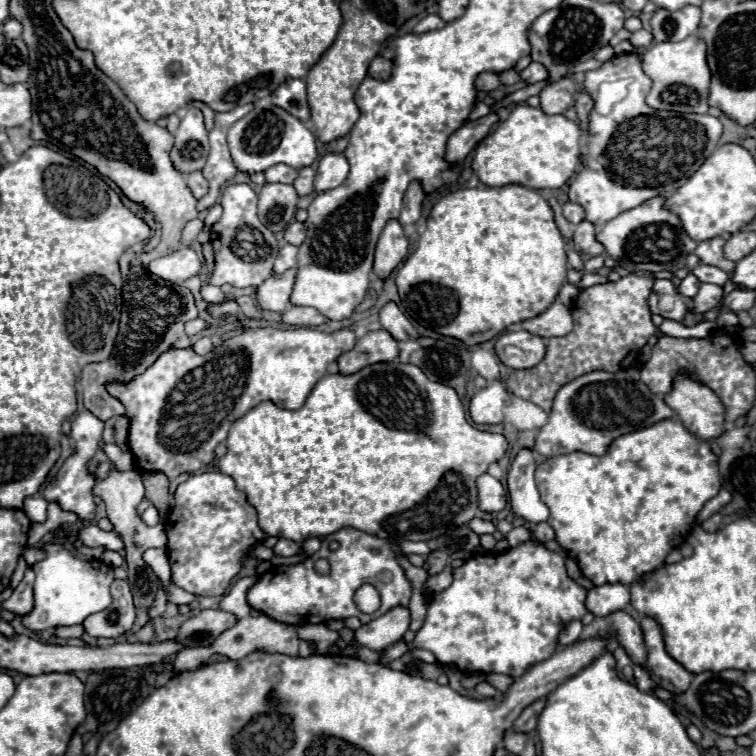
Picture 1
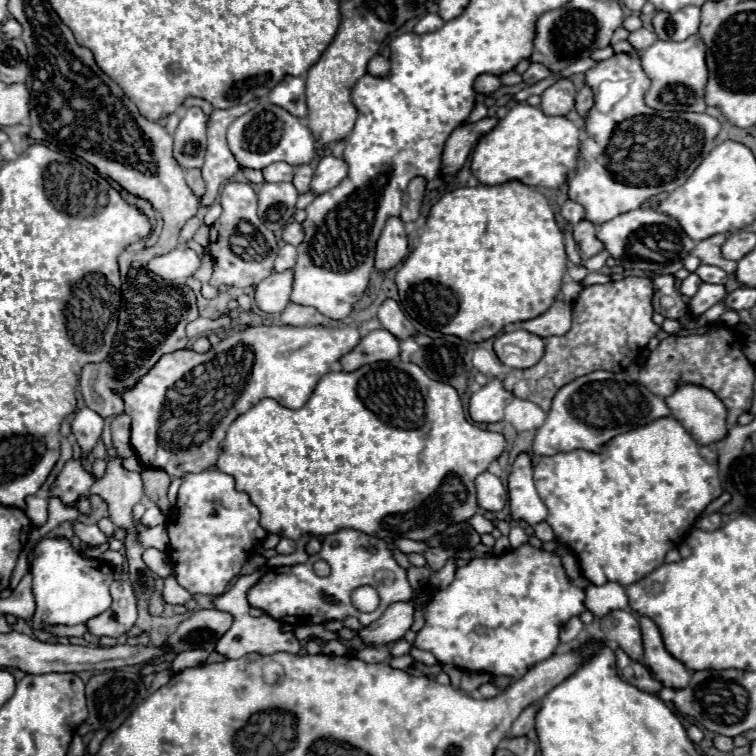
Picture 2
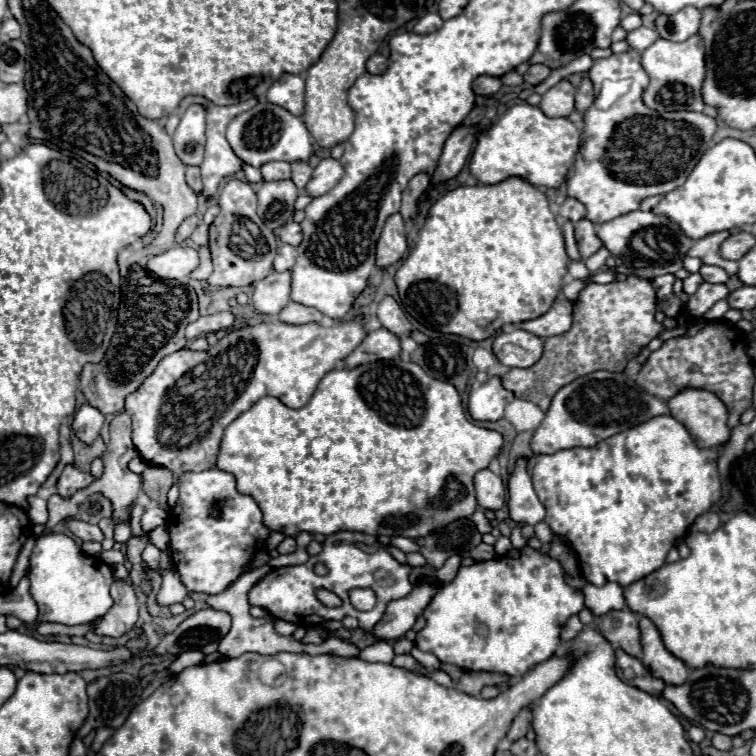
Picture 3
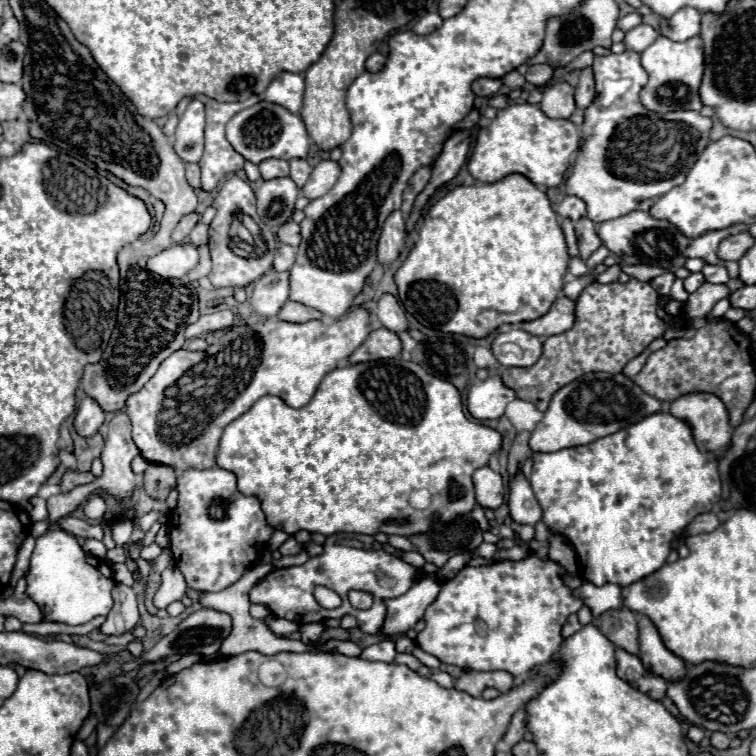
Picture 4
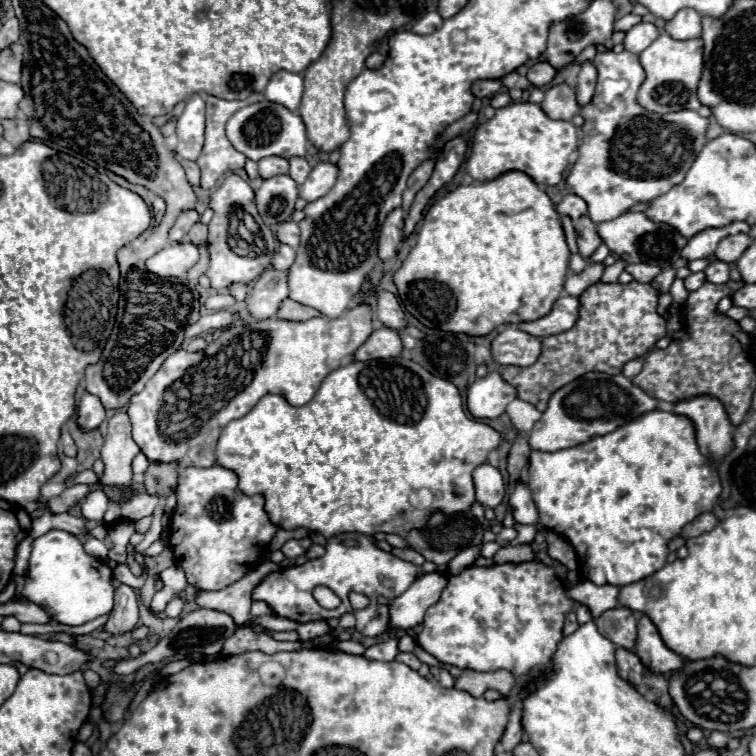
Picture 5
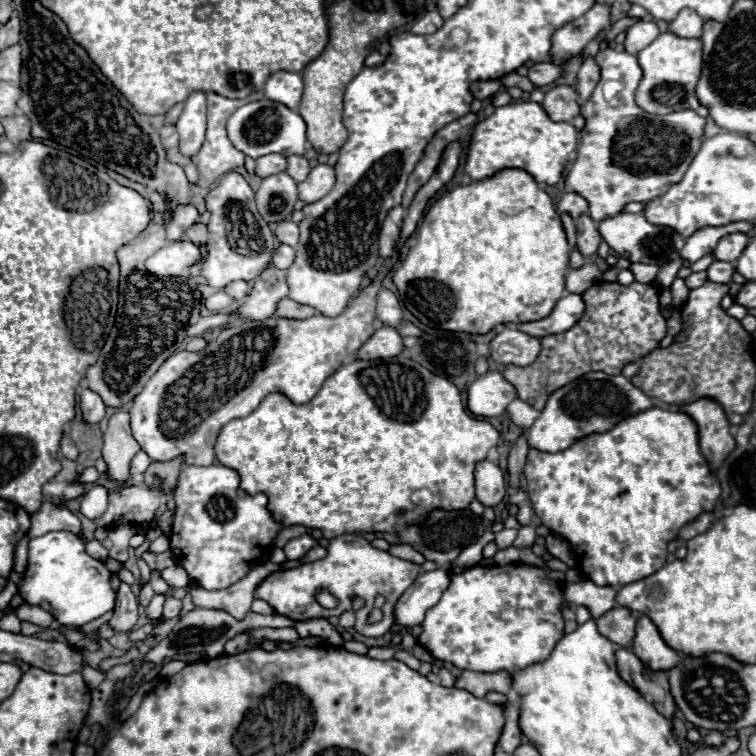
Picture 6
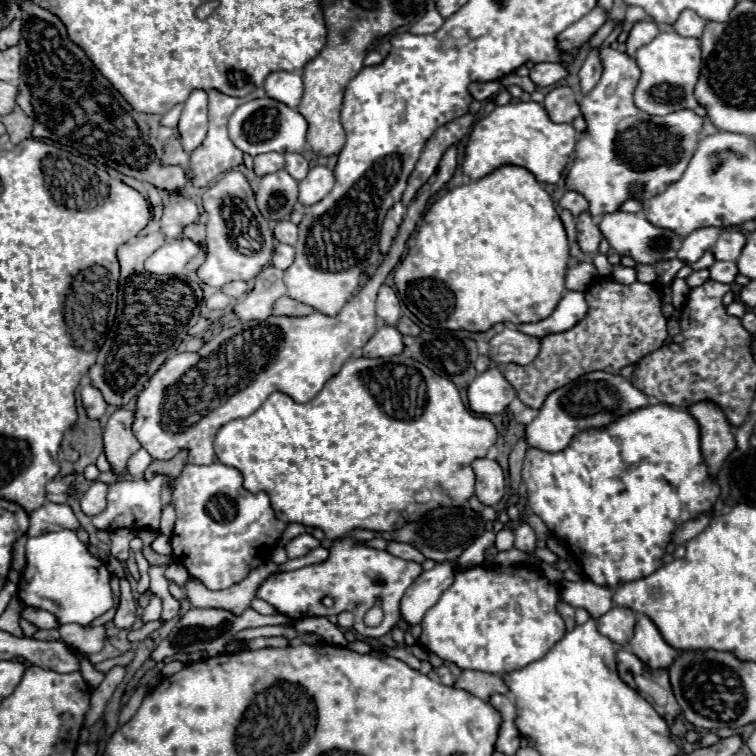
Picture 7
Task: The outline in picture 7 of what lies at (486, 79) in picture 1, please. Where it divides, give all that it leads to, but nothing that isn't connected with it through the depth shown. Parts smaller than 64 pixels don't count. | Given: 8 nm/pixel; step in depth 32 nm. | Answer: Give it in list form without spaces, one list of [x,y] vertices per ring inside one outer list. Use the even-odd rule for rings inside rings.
[[[492,80],[492,82],[474,82],[474,84],[470,84],[468,90],[470,90],[472,98],[476,98],[476,100],[488,100],[488,98],[492,98],[500,88],[502,88],[500,82],[498,82],[498,80]]]

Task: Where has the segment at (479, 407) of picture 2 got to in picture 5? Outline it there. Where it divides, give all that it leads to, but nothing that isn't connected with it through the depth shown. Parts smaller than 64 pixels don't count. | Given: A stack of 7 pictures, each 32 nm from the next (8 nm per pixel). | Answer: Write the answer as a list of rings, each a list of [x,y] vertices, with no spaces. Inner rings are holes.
[[[498,372],[476,380],[468,388],[468,410],[474,418],[498,418],[504,414],[506,406],[516,398],[516,390],[502,380]]]

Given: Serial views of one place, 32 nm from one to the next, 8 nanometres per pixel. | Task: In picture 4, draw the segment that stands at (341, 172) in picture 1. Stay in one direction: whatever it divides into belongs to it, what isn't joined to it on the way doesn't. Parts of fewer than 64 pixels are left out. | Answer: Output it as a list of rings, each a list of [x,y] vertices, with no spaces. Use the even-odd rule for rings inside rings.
[[[322,160],[314,168],[312,176],[308,178],[308,184],[304,184],[302,194],[306,198],[310,198],[310,200],[314,200],[318,196],[324,196],[336,184],[340,174],[342,174],[342,168],[340,168],[338,162],[334,162],[334,160]]]

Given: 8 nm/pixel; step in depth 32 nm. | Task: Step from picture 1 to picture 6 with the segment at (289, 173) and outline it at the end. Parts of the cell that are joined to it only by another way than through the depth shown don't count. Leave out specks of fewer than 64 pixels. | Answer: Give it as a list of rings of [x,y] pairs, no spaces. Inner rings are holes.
[[[262,156],[260,160],[256,160],[256,174],[260,178],[268,178],[272,174],[284,172],[288,166],[284,156]]]

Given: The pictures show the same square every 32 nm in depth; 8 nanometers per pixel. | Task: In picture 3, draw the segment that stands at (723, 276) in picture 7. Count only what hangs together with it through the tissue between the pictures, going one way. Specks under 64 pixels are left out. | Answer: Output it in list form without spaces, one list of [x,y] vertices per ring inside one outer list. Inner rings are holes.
[[[708,264],[700,268],[700,276],[704,278],[704,282],[714,282],[714,284],[724,284],[728,280],[728,274],[722,268],[708,266]]]

